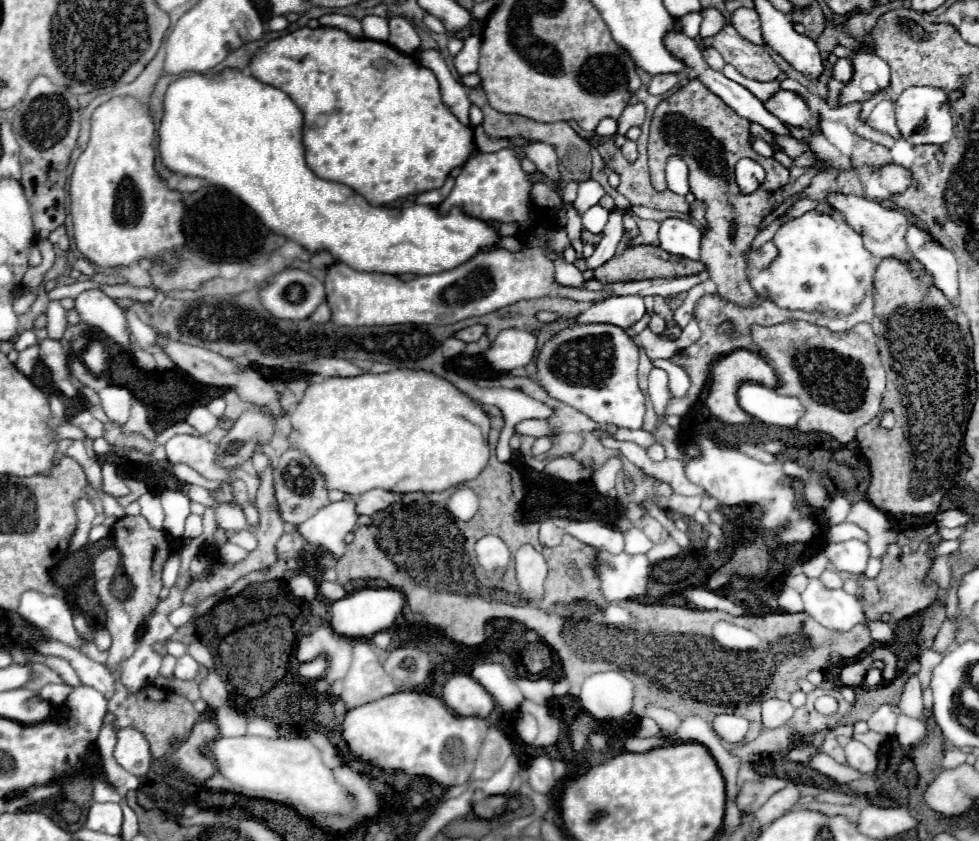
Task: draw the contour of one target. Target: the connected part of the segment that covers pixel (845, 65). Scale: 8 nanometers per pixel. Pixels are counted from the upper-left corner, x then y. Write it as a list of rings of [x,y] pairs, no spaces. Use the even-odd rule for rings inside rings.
[[[840,58],[836,64],[834,64],[834,78],[840,80],[840,82],[848,82],[852,80],[852,64],[846,60],[846,58]]]

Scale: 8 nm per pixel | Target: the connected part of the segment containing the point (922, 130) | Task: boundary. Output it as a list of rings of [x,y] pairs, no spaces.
[[[912,86],[900,94],[894,102],[898,130],[910,144],[944,144],[954,134],[954,122],[948,110],[948,96],[942,90],[930,86]]]

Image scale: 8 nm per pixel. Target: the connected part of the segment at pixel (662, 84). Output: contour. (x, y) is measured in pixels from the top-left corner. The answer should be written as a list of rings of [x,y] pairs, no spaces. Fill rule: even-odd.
[[[654,76],[650,86],[648,86],[648,92],[650,94],[664,94],[668,90],[672,90],[676,84],[678,84],[678,76]]]

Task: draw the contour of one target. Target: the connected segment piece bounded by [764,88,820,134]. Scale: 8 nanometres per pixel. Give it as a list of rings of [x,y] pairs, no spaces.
[[[778,90],[768,100],[764,100],[764,106],[770,114],[774,114],[778,120],[792,128],[802,128],[812,134],[820,132],[820,116],[814,114],[806,100],[790,90]]]

